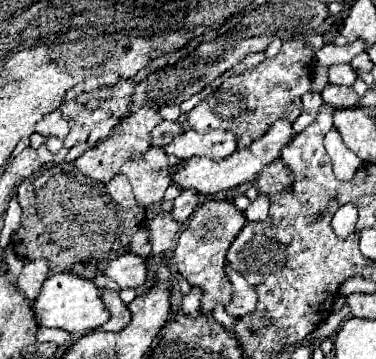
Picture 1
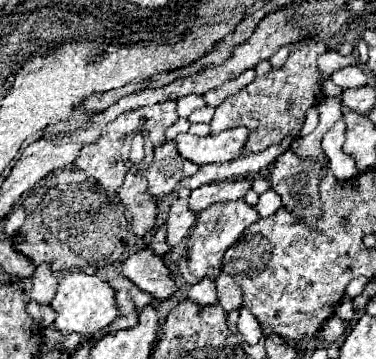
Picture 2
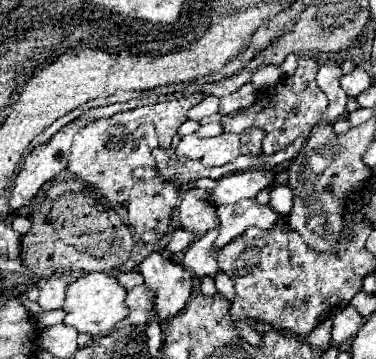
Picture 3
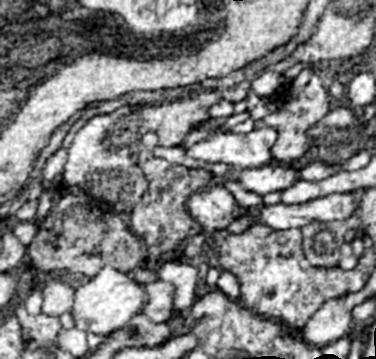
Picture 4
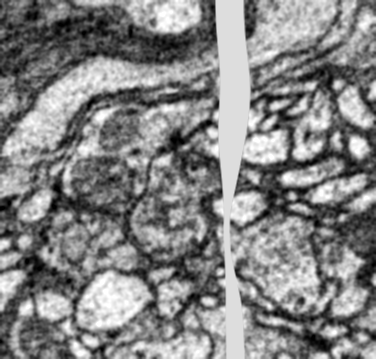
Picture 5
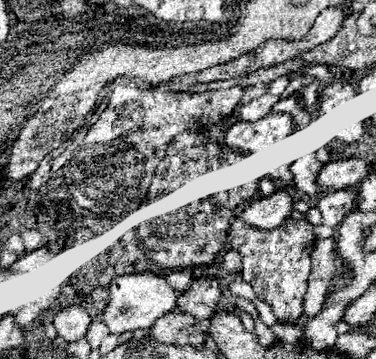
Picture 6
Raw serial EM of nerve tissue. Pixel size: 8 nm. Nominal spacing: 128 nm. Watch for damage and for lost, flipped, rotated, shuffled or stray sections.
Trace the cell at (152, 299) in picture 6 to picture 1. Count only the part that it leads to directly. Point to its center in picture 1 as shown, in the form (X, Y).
(69, 302)

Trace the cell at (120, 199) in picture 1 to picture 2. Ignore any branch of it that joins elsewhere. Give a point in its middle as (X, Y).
(134, 194)

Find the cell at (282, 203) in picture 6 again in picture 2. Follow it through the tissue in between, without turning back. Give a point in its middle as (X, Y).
(180, 220)

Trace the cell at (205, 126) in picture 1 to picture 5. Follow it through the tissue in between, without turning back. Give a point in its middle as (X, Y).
(311, 132)

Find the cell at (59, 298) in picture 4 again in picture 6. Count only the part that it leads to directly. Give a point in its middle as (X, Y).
(72, 324)

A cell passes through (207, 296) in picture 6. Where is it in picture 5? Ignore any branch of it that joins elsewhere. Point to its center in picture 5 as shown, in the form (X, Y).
(171, 297)

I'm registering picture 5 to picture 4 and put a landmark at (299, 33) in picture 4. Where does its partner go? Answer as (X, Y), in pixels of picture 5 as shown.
(315, 33)

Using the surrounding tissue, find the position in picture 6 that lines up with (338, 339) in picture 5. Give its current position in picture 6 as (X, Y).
(333, 347)

